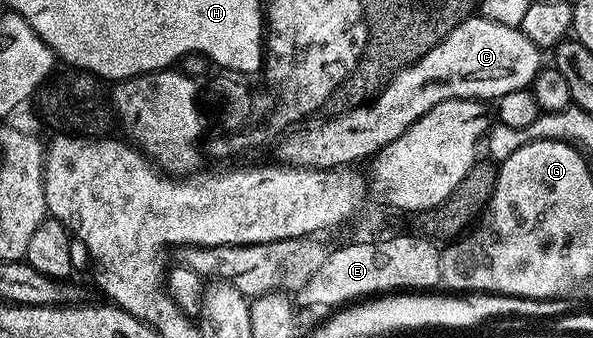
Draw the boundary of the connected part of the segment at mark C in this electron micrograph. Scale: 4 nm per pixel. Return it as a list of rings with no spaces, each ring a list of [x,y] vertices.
[[[488,18],[484,22],[467,22],[467,25],[460,27],[455,34],[452,34],[444,46],[433,50],[432,54],[424,52],[417,60],[416,69],[400,74],[387,94],[372,105],[372,110],[360,110],[359,113],[353,113],[349,118],[343,118],[341,121],[328,125],[327,129],[312,131],[309,140],[304,142],[303,158],[323,162],[326,168],[333,168],[333,166],[340,168],[343,167],[346,159],[352,158],[352,155],[375,150],[379,143],[387,142],[389,138],[396,138],[400,130],[406,132],[424,113],[434,108],[440,101],[450,98],[498,100],[504,94],[515,90],[529,89],[542,69],[540,55],[542,55],[540,46],[525,35],[520,28],[494,23]]]

